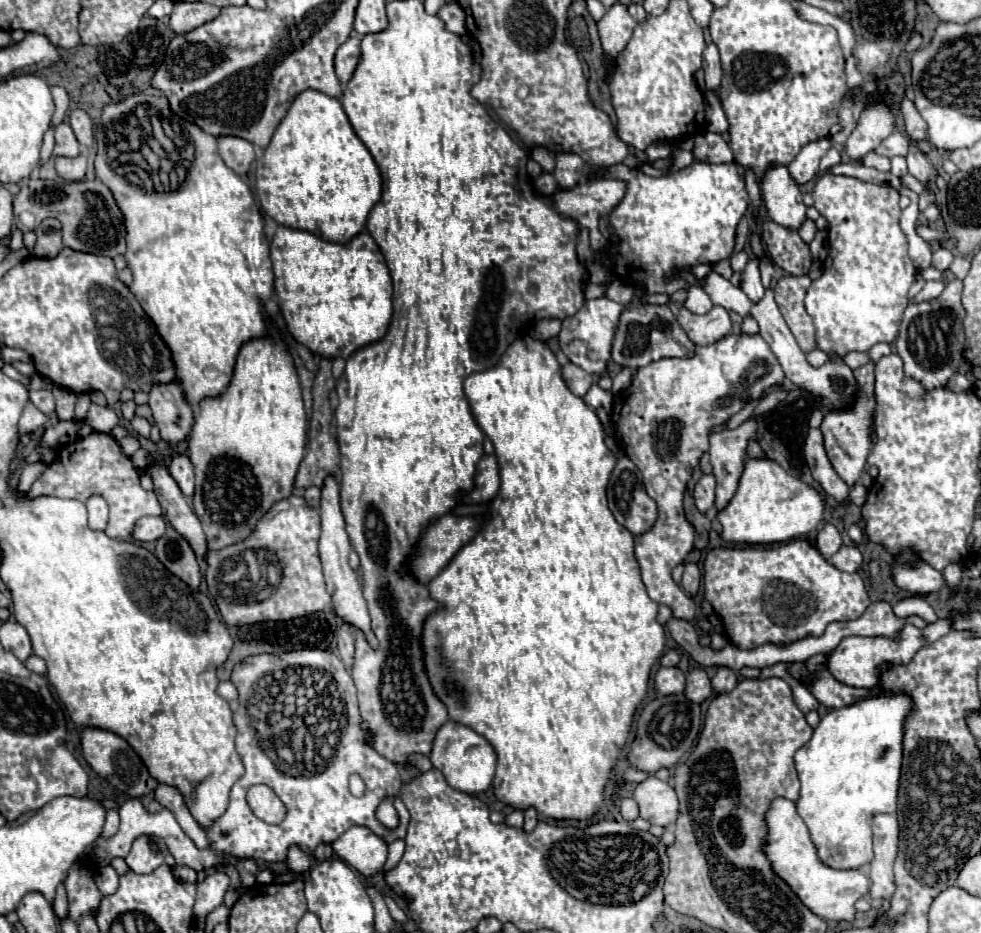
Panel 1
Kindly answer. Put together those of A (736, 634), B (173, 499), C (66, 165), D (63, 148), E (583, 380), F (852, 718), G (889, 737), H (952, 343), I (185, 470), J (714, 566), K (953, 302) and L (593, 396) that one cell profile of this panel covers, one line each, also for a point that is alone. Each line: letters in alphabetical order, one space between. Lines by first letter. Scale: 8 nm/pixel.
A J
B
C
D
E
F G
H K
I
L

